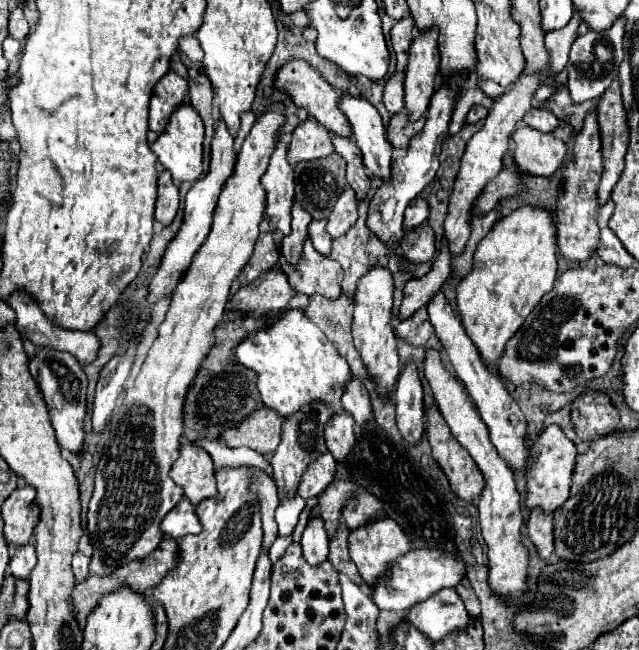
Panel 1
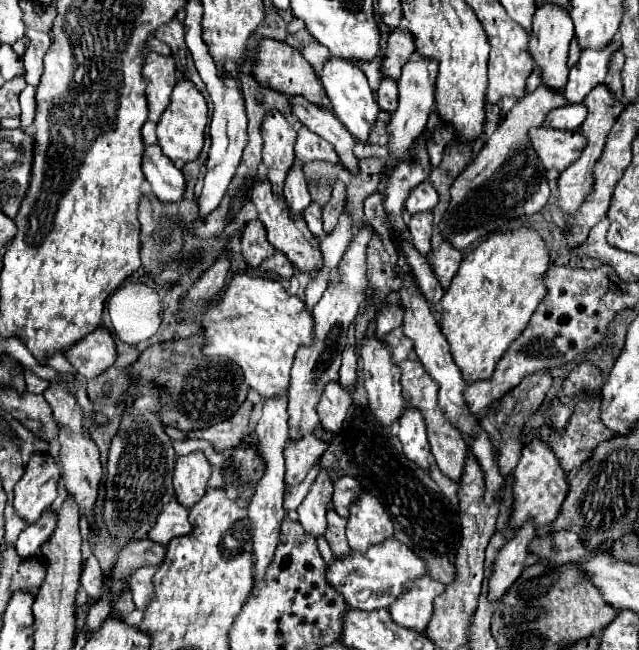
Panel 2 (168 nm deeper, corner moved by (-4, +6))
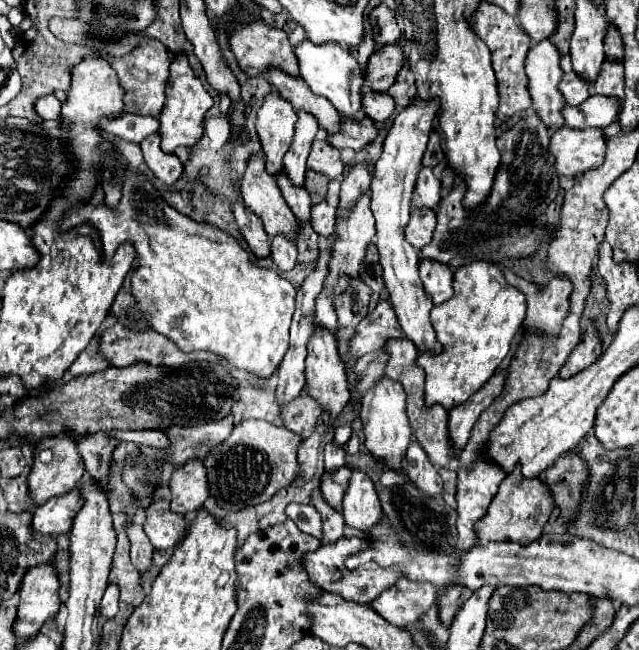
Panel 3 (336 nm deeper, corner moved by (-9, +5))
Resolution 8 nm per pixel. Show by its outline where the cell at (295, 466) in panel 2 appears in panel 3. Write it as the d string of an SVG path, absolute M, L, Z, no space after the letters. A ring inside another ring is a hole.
M240 421L234 425L232 435L210 455L204 465L208 469L210 493L226 511L240 511L242 507L254 507L268 501L274 491L290 487L300 475L298 447L302 437L286 427L278 427L266 421Z

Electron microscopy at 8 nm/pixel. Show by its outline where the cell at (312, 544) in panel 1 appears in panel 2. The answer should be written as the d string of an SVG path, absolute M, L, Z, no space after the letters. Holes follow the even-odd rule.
M319 470L311 490L307 492L305 500L297 508L299 522L305 528L305 532L309 532L313 536L325 534L325 526L327 526L325 512L331 502L331 494L333 494L333 482L331 482L327 470Z

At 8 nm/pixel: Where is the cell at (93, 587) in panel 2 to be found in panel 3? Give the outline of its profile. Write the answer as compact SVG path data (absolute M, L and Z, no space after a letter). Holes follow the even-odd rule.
M108 583L102 603L100 603L100 615L108 619L108 617L114 617L116 611L118 611L118 585Z

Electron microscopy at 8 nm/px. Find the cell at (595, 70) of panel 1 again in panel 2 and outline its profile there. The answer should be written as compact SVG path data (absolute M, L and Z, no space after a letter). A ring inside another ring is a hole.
M611 42L603 50L583 50L579 62L569 70L569 82L565 86L567 102L583 102L583 98L601 82L605 82L611 54L619 44Z

